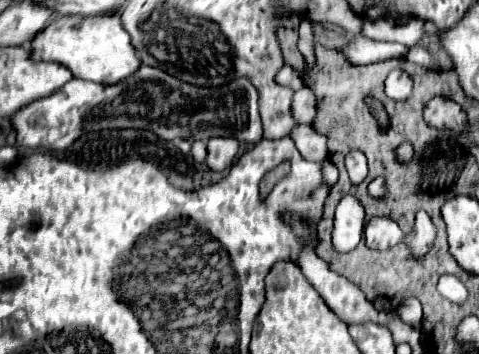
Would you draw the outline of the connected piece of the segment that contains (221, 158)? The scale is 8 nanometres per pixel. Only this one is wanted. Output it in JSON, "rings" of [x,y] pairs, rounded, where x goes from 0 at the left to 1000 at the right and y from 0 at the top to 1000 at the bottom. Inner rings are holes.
{"rings":[[[438,390],[434,395],[434,469],[451,486],[476,475],[489,441],[501,424],[501,401],[493,390]]]}

